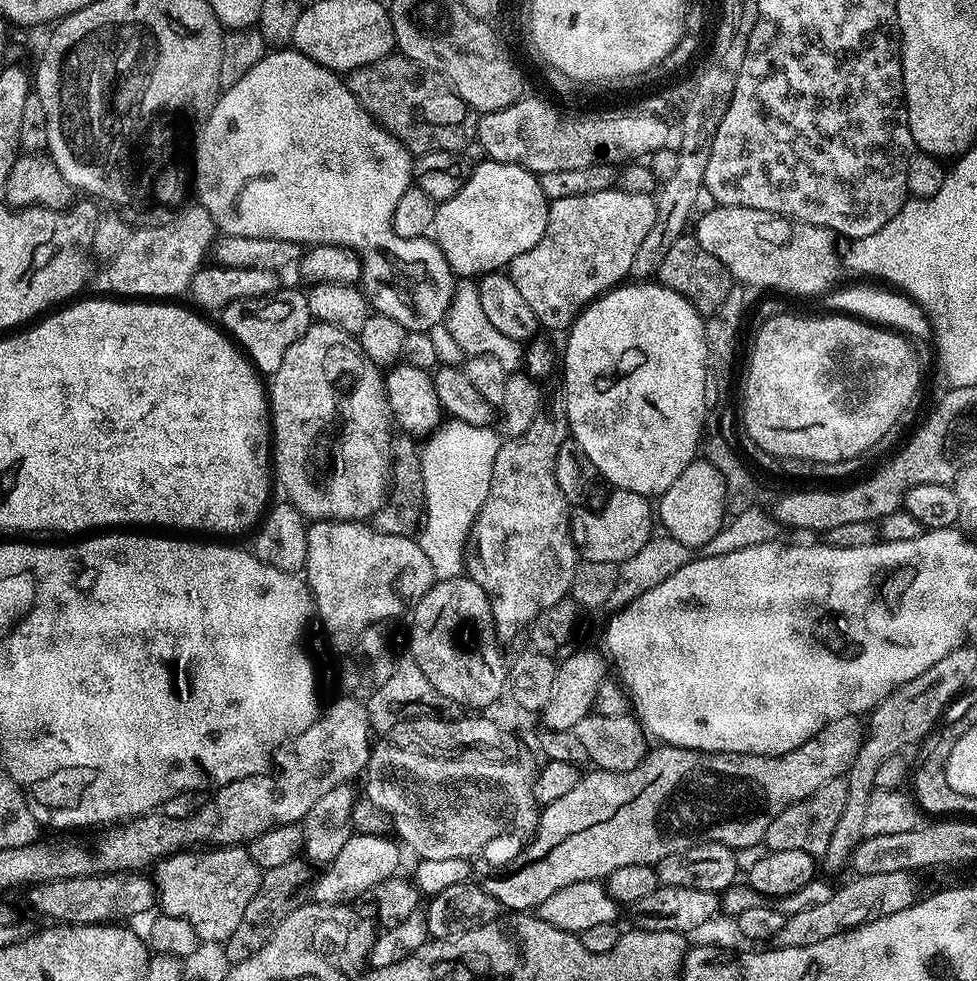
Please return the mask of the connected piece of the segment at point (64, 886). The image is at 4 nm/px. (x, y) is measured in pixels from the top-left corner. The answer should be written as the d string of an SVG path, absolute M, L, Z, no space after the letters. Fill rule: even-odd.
M143 871L139 872L107 872L104 876L83 876L82 878L62 878L61 880L55 880L53 884L37 884L35 886L29 887L27 889L26 895L28 895L28 900L41 912L44 916L49 916L49 921L59 922L62 924L110 924L113 922L132 922L135 916L140 916L143 912L151 913L153 909L157 907L158 904L158 895L157 895L157 886L151 879L148 880Z

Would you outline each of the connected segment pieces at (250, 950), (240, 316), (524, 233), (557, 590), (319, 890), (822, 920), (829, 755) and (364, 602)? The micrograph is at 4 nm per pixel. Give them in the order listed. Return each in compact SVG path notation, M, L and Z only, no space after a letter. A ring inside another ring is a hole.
M297 858L284 863L283 866L274 866L273 868L263 869L258 886L258 894L250 898L250 906L246 906L246 914L242 914L242 922L234 934L223 943L224 950L228 955L229 961L245 960L250 958L250 954L258 954L266 942L274 934L274 930L288 916L294 907L292 901L292 891L309 883L313 879L313 865L307 859Z
M284 286L271 296L262 296L258 300L230 302L219 313L218 320L223 331L252 361L256 371L271 374L278 370L278 366L282 366L290 346L294 346L294 342L298 342L298 338L306 334L306 330L314 322L314 317L307 295L303 291L295 292L294 289Z
M481 159L476 169L471 169L465 179L464 189L454 198L437 203L430 233L435 240L439 255L452 267L460 278L479 278L503 269L518 254L526 254L542 238L548 221L550 201L542 194L539 179L520 164L503 164L497 160Z
M556 406L546 414L534 418L526 434L501 443L492 467L492 481L486 500L472 525L471 539L476 540L476 572L474 579L488 595L492 607L492 620L501 641L512 640L520 631L527 629L532 621L554 602L565 599L572 591L574 574L578 563L576 543L572 541L570 507L566 494L556 477L556 459L562 442L570 439L568 417L563 407Z
M353 834L350 842L342 846L338 858L330 861L323 869L324 873L321 876L319 873L311 881L311 899L318 904L352 904L359 896L364 896L367 892L369 895L379 884L386 882L391 876L401 871L399 847L401 848L401 845L388 836Z
M895 872L894 874L853 875L833 891L829 901L808 907L785 919L784 926L777 932L774 944L777 948L801 948L810 946L838 933L848 932L860 924L867 924L873 917L889 916L898 910L906 910L916 903L918 893L913 873Z
M860 716L838 718L834 722L827 724L822 730L818 730L818 734L812 737L811 740L781 756L749 756L742 752L699 752L697 748L656 746L660 748L653 747L648 755L644 757L642 763L634 766L634 770L629 772L585 771L581 775L578 786L574 786L574 790L569 790L567 794L562 794L562 798L543 805L540 822L536 825L534 835L531 837L533 840L521 850L520 856L506 861L493 876L479 877L478 883L484 887L486 894L490 894L500 903L501 909L511 910L516 914L524 914L529 910L535 910L546 898L550 898L550 894L554 894L554 890L562 890L562 886L570 886L570 882L603 881L614 869L622 866L634 866L635 864L655 866L660 863L662 858L666 858L670 854L678 854L682 850L686 850L690 846L701 842L724 844L733 850L754 846L756 843L763 841L768 821L774 819L783 808L790 806L794 802L802 802L802 798L810 798L826 782L830 782L835 776L844 776L847 773L848 768L858 754L862 737L866 732L865 725L860 725L860 722L862 722Z
M318 520L308 524L308 563L306 565L306 583L312 590L314 601L314 612L324 623L324 628L328 631L328 640L340 651L340 654L347 653L348 649L356 643L356 639L362 635L367 628L375 624L384 624L392 620L395 616L400 616L409 611L416 603L431 590L438 577L434 569L430 566L430 558L426 558L426 550L415 539L408 536L395 536L392 532L379 532L376 528L371 528L371 523L357 522L355 520Z

